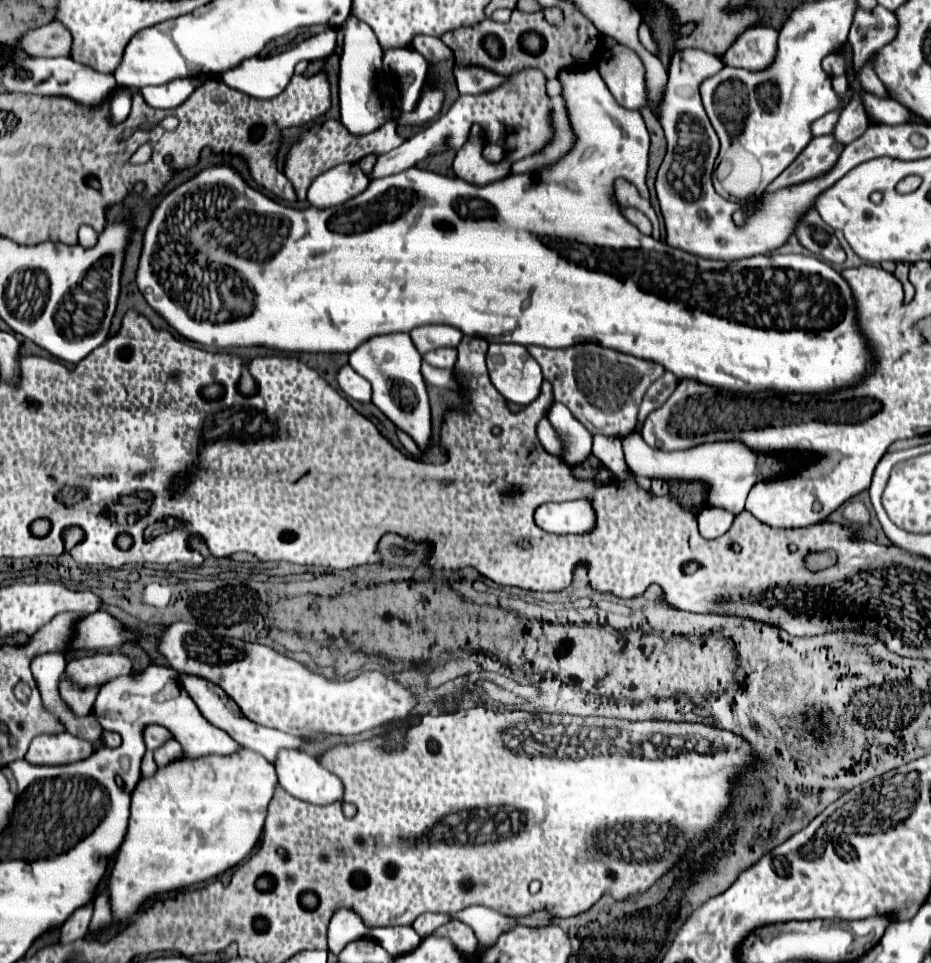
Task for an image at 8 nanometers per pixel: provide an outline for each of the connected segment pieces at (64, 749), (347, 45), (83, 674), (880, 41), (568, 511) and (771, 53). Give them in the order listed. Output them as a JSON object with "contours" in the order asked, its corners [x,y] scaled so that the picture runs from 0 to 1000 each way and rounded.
{"contours":[[[[73,760],[64,762],[43,762],[34,768],[28,789],[34,793],[49,793],[49,795],[64,795],[92,789],[99,785],[101,775],[92,768],[84,768]]],[[[374,17],[374,21],[365,29],[369,33],[369,48],[365,58],[365,125],[367,129],[382,141],[402,137],[421,116],[417,116],[417,106],[408,102],[406,83],[410,77],[410,50],[404,42],[404,35],[395,25],[385,21],[382,17]]],[[[130,678],[100,679],[77,684],[70,698],[84,714],[97,714],[141,700],[142,687]]],[[[943,6],[939,12],[928,12],[926,8],[922,8],[911,36],[911,43],[916,51],[918,78],[917,84],[913,87],[915,93],[926,93],[919,81],[924,69],[932,62],[932,58],[950,50],[950,46],[956,46],[962,39],[962,33],[965,21],[960,12],[954,12],[947,6]]],[[[634,519],[582,523],[576,530],[574,542],[584,552],[593,555],[632,555],[640,546],[640,532]]],[[[812,27],[801,31],[784,52],[778,56],[780,69],[801,71],[806,75],[816,75],[829,66],[834,58],[834,39],[836,33],[829,27]]]]}

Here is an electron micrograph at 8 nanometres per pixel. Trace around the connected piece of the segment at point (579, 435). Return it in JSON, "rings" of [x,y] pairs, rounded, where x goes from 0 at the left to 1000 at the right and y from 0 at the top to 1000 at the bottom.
{"rings":[[[602,417],[593,420],[586,434],[591,436],[593,444],[597,447],[599,455],[604,459],[604,474],[602,476],[612,486],[627,482],[636,471],[636,451],[627,444],[627,440],[623,440],[614,432],[614,428]]]}

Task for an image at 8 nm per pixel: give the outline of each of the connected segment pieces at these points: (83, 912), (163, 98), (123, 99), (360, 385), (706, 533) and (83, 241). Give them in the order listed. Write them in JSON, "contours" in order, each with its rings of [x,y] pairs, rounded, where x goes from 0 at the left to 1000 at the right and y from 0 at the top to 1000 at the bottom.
{"contours":[[[[95,937],[92,941],[84,943],[69,960],[67,960],[67,972],[64,972],[64,978],[71,980],[71,978],[79,978],[84,974],[90,974],[92,968],[95,968],[95,960],[99,955],[99,945],[101,945],[101,939]]],[[[195,81],[195,83],[185,83],[183,87],[176,89],[157,89],[150,93],[153,102],[163,110],[163,112],[187,112],[193,110],[211,91],[211,85],[206,81]]],[[[129,91],[120,102],[118,102],[118,127],[129,129],[133,123],[137,123],[140,112],[142,112],[142,96],[137,91]]],[[[369,380],[369,382],[363,384],[361,397],[363,397],[363,401],[367,403],[367,407],[372,411],[376,411],[376,413],[380,413],[385,417],[397,417],[397,409],[400,409],[397,397],[387,393],[376,380]]],[[[756,525],[750,534],[750,548],[752,548],[752,557],[765,561],[771,559],[776,555],[780,555],[786,546],[788,536],[780,530],[771,530],[771,528],[760,528]]],[[[88,235],[84,241],[84,253],[86,255],[101,255],[105,249],[105,243],[97,235]]]]}

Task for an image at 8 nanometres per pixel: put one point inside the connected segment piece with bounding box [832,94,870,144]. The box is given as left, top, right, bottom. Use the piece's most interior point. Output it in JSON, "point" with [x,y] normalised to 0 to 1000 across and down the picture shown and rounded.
{"point":[916,126]}

